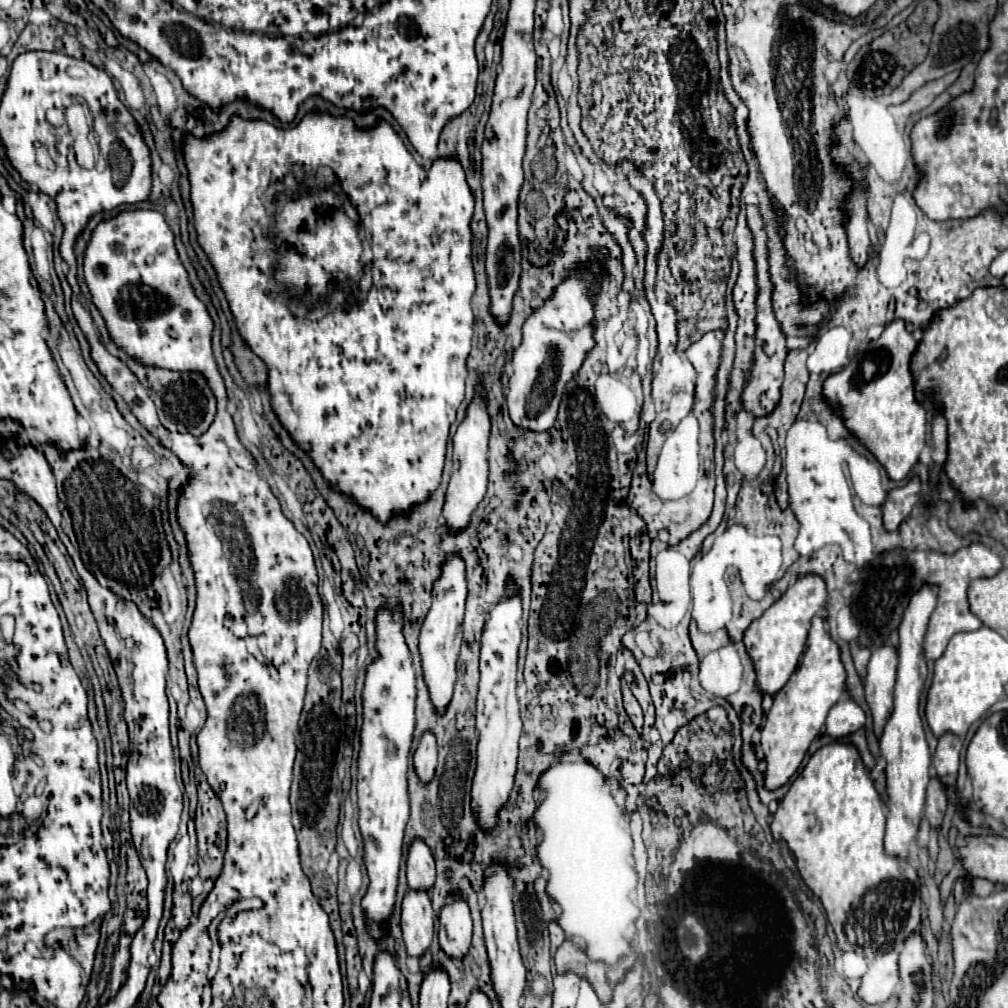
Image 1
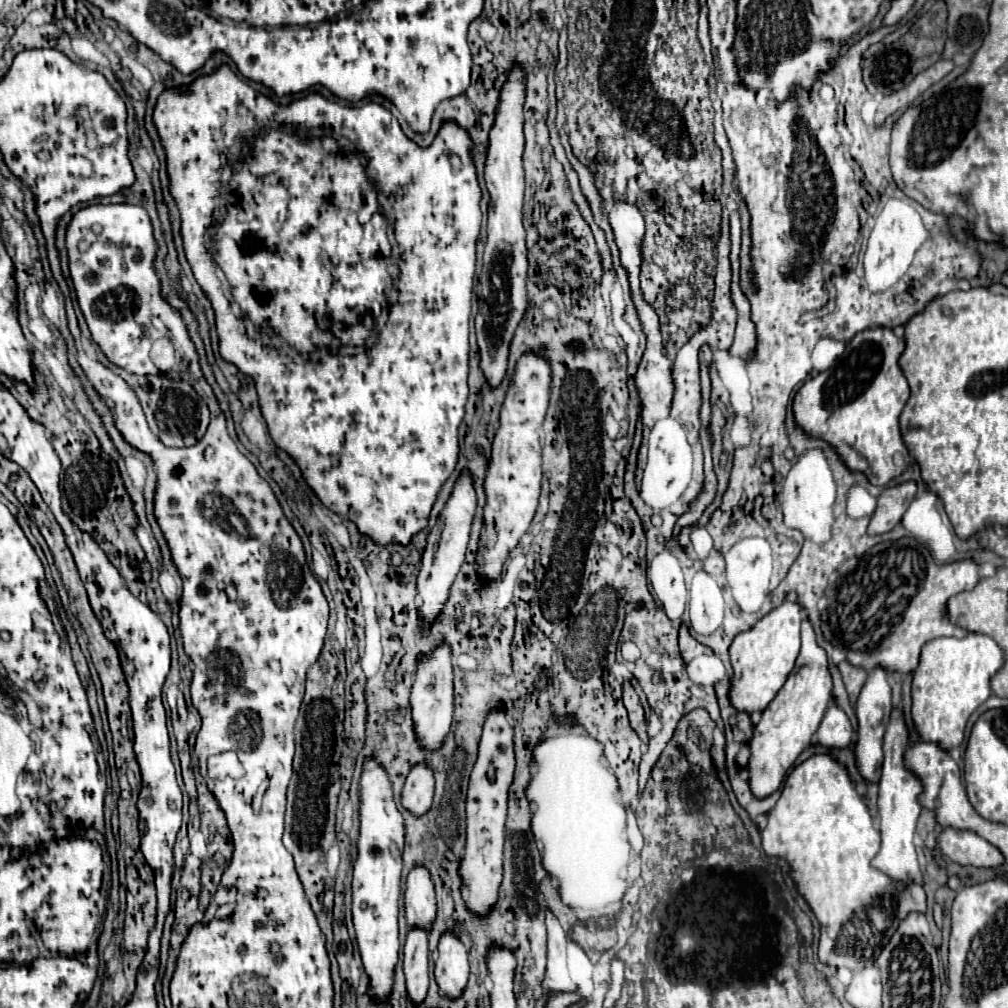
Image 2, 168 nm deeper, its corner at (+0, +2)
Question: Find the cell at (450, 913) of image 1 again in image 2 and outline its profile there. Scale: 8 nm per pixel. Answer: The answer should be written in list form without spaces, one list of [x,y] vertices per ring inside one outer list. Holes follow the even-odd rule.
[[[453,933],[441,935],[437,951],[439,957],[435,959],[435,981],[439,985],[439,991],[447,999],[457,999],[467,987],[469,977],[467,951]]]

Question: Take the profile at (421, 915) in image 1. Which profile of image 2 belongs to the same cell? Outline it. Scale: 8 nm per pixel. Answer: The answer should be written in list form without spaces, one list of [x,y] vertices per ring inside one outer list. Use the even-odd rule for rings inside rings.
[[[411,929],[407,933],[407,943],[403,949],[403,969],[407,979],[407,995],[413,1005],[421,1005],[427,997],[429,979],[427,979],[427,931]]]

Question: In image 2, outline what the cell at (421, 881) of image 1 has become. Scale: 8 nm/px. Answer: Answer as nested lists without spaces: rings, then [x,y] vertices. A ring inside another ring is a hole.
[[[415,867],[407,877],[405,887],[405,919],[407,927],[423,927],[431,929],[435,921],[435,889],[427,869]]]

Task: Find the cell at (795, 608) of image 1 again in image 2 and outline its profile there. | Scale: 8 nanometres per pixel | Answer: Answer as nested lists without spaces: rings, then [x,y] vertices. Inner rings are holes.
[[[785,601],[783,605],[767,613],[763,619],[759,619],[749,631],[739,633],[733,639],[729,647],[729,657],[733,665],[733,677],[729,681],[729,699],[737,711],[745,711],[749,715],[753,711],[763,711],[783,687],[801,647],[801,611],[803,609],[795,601]]]

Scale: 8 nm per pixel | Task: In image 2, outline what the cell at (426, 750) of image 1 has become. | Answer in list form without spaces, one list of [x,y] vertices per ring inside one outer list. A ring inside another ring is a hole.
[[[415,765],[405,781],[405,787],[401,791],[401,803],[403,807],[413,813],[415,817],[425,815],[431,809],[433,803],[433,773],[425,765]]]

